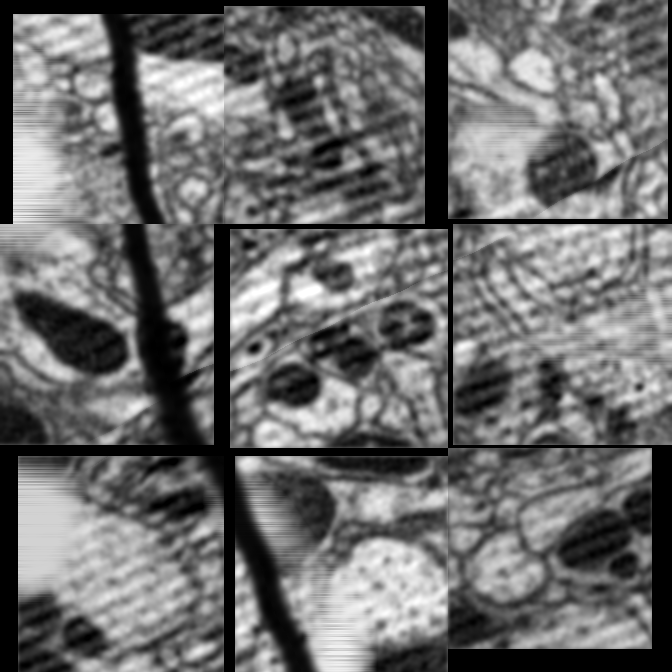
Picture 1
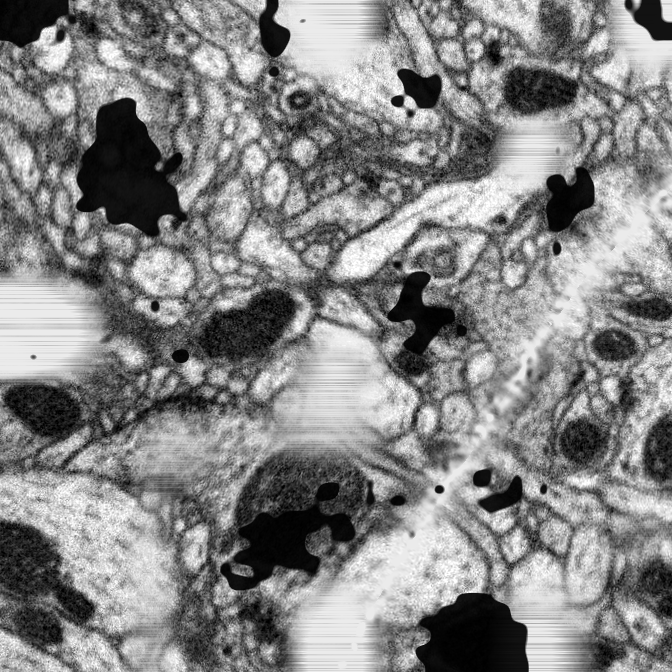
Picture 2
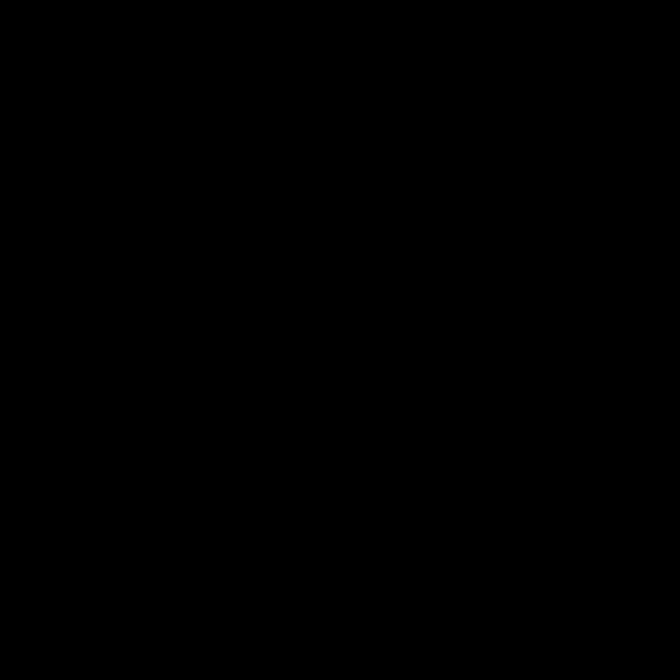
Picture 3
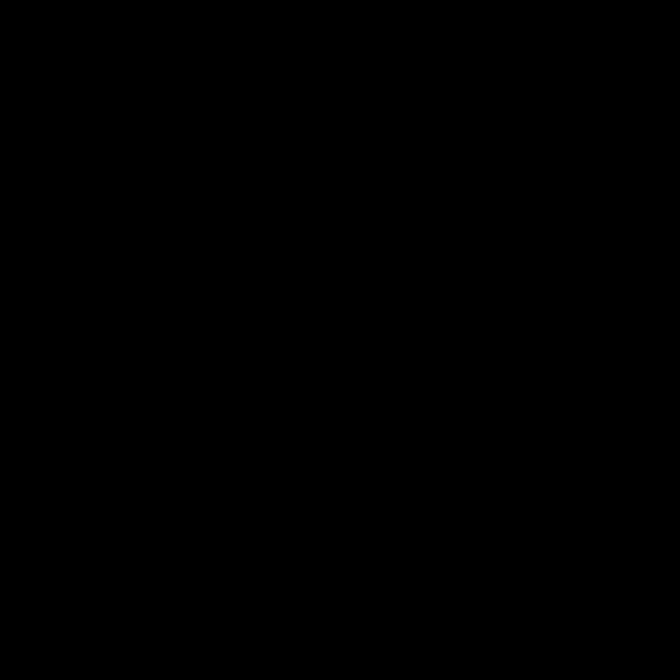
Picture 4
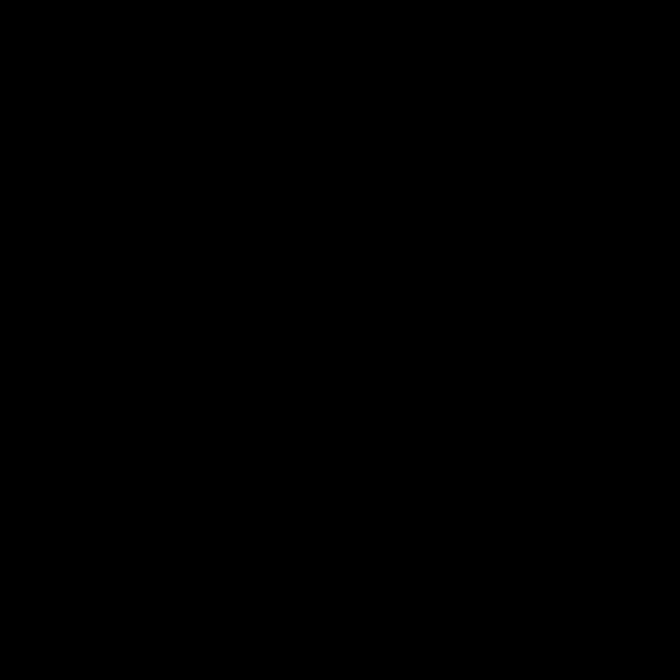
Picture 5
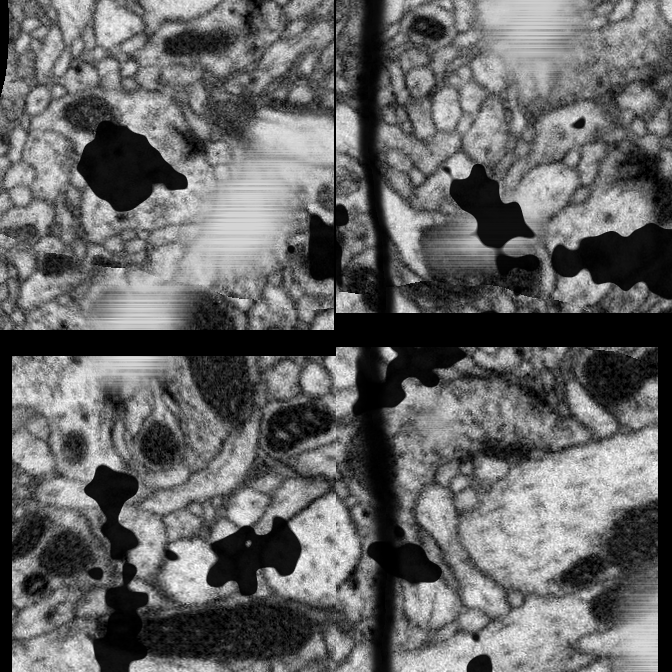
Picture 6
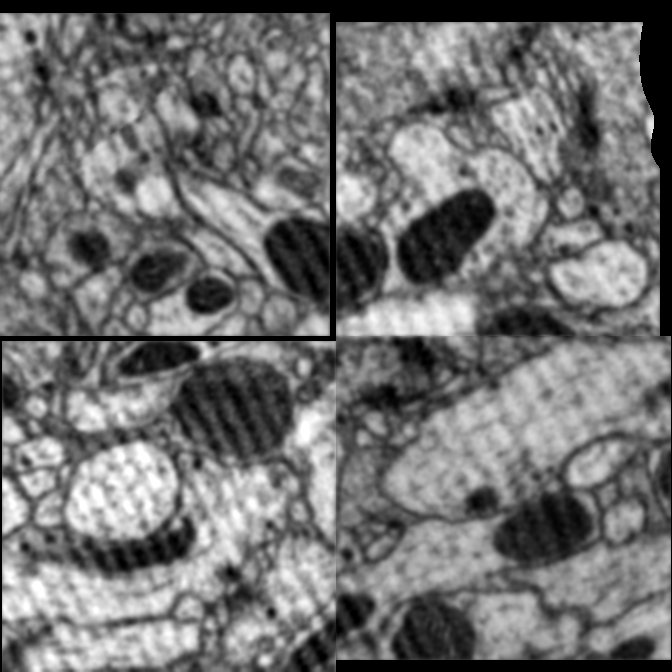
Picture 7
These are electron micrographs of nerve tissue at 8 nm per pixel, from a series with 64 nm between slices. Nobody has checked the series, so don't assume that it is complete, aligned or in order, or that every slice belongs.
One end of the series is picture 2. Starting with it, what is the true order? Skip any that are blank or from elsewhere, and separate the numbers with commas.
2, 6, 1, 7

